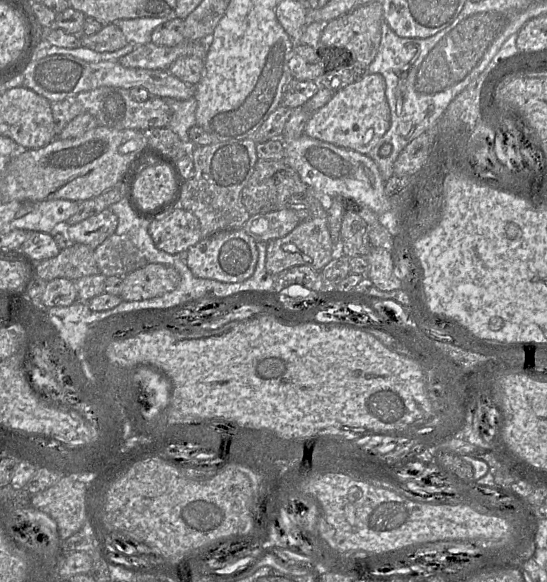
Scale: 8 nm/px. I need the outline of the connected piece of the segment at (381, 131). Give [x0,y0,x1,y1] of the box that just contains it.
[304,74,390,155]

